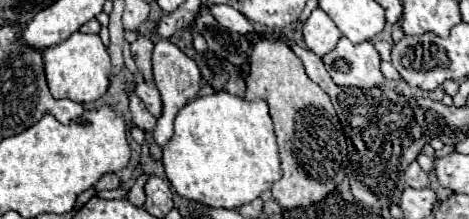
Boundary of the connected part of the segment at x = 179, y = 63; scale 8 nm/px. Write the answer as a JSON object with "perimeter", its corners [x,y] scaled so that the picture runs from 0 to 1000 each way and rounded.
{"perimeter":[[[339,178],[326,224],[326,361],[348,452],[348,525],[335,553],[326,626],[339,671],[352,671],[369,616],[369,543],[377,534],[377,507],[386,507],[386,489],[394,489],[394,470],[420,434],[429,342],[416,279],[403,269],[377,205],[369,205],[360,178]]]}

